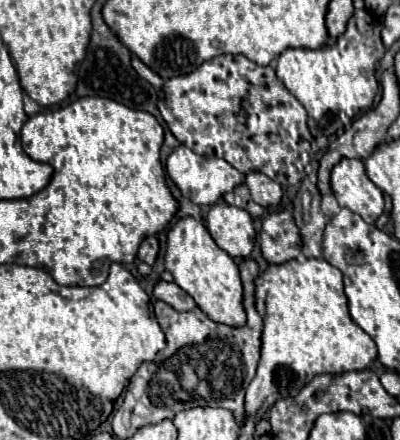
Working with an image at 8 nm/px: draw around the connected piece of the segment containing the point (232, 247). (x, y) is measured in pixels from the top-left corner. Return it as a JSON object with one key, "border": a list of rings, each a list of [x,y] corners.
{"border":[[[216,203],[206,217],[206,227],[212,233],[218,247],[232,257],[248,257],[254,247],[254,225],[246,209]]]}

